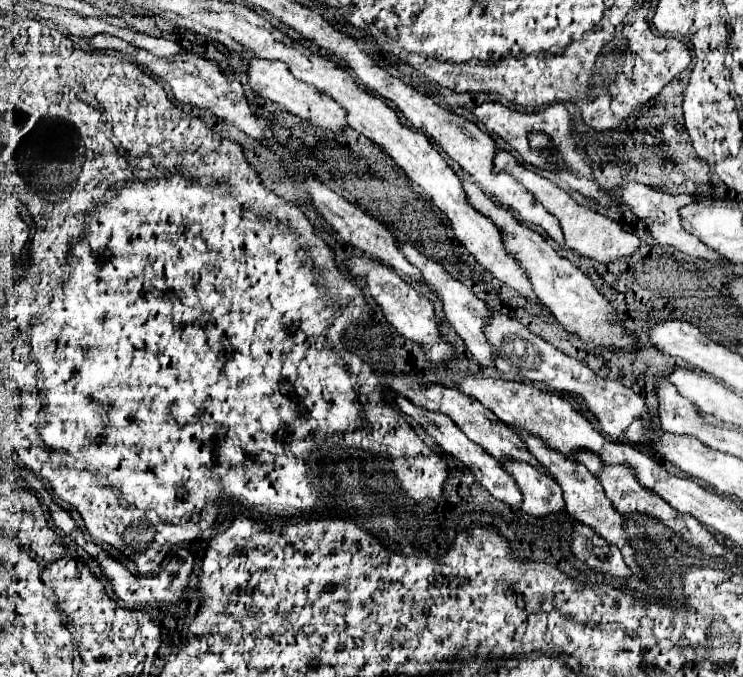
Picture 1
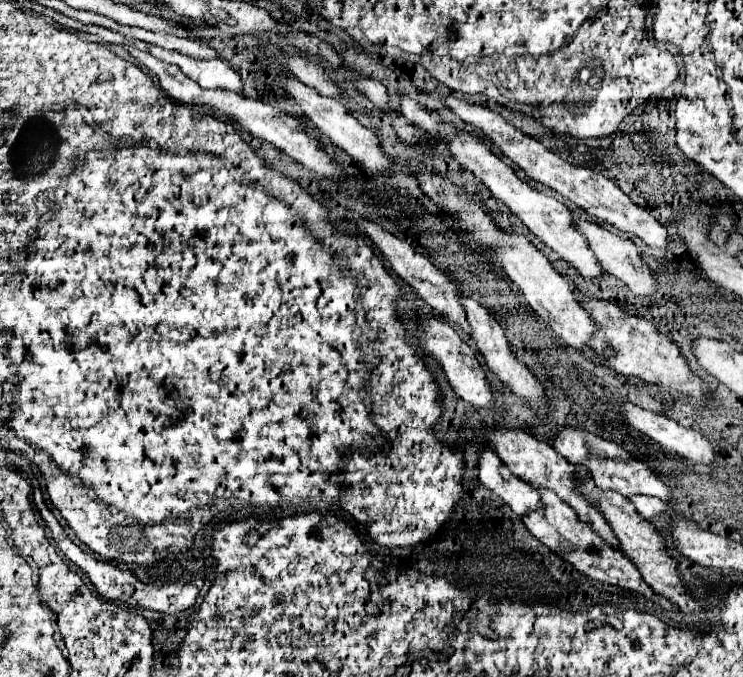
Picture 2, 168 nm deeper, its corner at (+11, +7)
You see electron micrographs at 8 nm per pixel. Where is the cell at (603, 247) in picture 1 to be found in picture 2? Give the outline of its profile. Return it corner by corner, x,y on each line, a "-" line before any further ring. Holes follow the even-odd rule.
574,217
572,223
574,223
576,231
586,237
588,247
592,249
592,253
596,255
596,259
598,259
598,263
600,263
600,267
604,271
608,271
610,275
614,275
622,283
626,283
634,295
650,295
654,291
654,279
650,275
650,269
644,265
634,241
630,241
630,239
626,239
622,235
616,235
616,233
608,231
606,227
598,225
598,223
592,223
592,221
584,219
584,217

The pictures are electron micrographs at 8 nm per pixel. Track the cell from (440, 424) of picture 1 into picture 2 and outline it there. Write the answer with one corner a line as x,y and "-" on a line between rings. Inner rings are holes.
484,447
478,453
480,483
504,499
516,515
524,515
528,509
540,507
540,495
520,477
514,477
510,469
500,461
494,449

